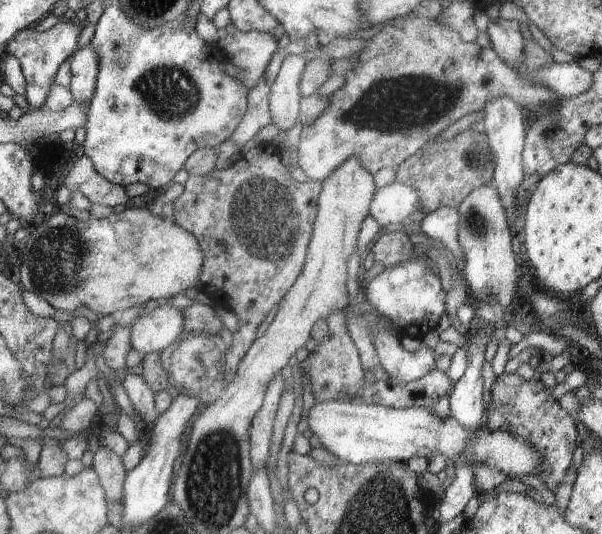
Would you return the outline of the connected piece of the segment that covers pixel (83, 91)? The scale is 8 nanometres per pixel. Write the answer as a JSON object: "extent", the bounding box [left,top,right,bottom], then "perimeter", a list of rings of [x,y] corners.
{"extent":[68,44,98,103],"perimeter":[[[92,44],[86,45],[69,61],[72,79],[68,89],[72,93],[74,102],[89,103],[92,99],[98,75],[98,55]]]}

